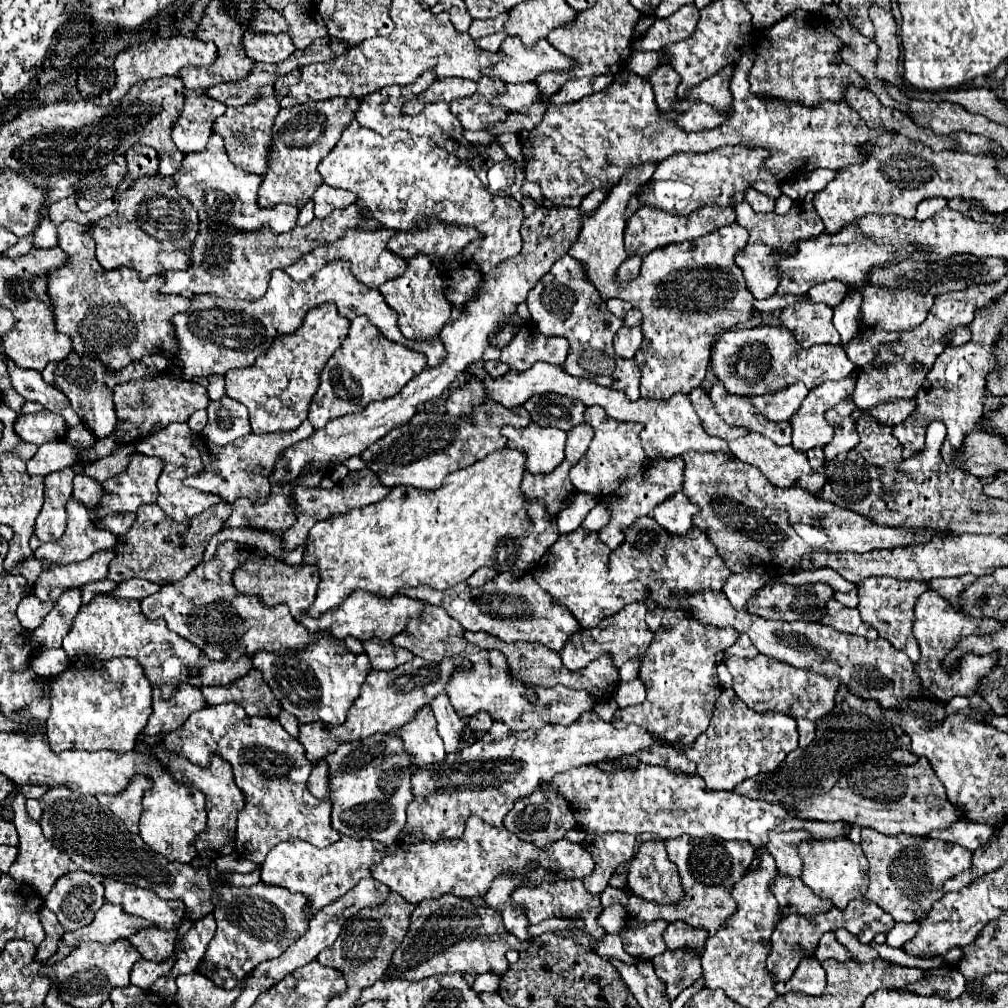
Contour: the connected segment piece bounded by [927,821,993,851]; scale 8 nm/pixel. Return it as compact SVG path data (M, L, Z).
M957 821L957 823L953 823L951 827L947 827L943 831L931 831L927 837L941 839L941 841L951 841L951 843L967 847L969 851L975 851L981 843L987 843L987 839L991 839L991 835L993 835L993 827L989 827L989 825Z

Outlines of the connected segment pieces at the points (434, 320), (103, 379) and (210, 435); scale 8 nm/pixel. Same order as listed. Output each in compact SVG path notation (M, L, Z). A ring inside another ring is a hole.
M415 255L405 261L407 261L405 273L379 285L379 291L385 297L387 305L397 311L399 329L407 339L415 339L415 341L429 339L429 335L437 335L451 317L451 305L445 299L443 279L439 269L433 267L425 255Z
M75 351L61 363L57 363L55 369L55 381L57 385L65 385L65 395L69 397L73 409L77 411L77 415L81 417L81 421L101 439L113 433L117 417L113 411L113 387L117 383L125 383L131 379L141 379L145 375L157 373L157 371L165 371L165 357L163 355L147 355L141 361L129 363L127 367L123 367L121 371L109 371L99 359L91 359L91 357L81 357Z
M227 395L219 401L209 401L207 415L209 419L203 429L203 435L219 447L251 433L247 407Z

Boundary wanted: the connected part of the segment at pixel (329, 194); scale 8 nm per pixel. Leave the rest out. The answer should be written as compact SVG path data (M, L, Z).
M321 183L315 193L313 193L313 203L315 203L315 217L325 217L329 215L333 209L343 209L349 207L357 201L357 197L351 191L343 189L333 189L325 183Z

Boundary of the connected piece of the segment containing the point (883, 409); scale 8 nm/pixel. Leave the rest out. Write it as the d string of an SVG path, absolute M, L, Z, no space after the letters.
M913 399L911 401L897 401L897 403L885 403L869 409L869 415L873 415L879 423L885 423L889 427L895 427L901 423L901 419L909 417L913 413Z

